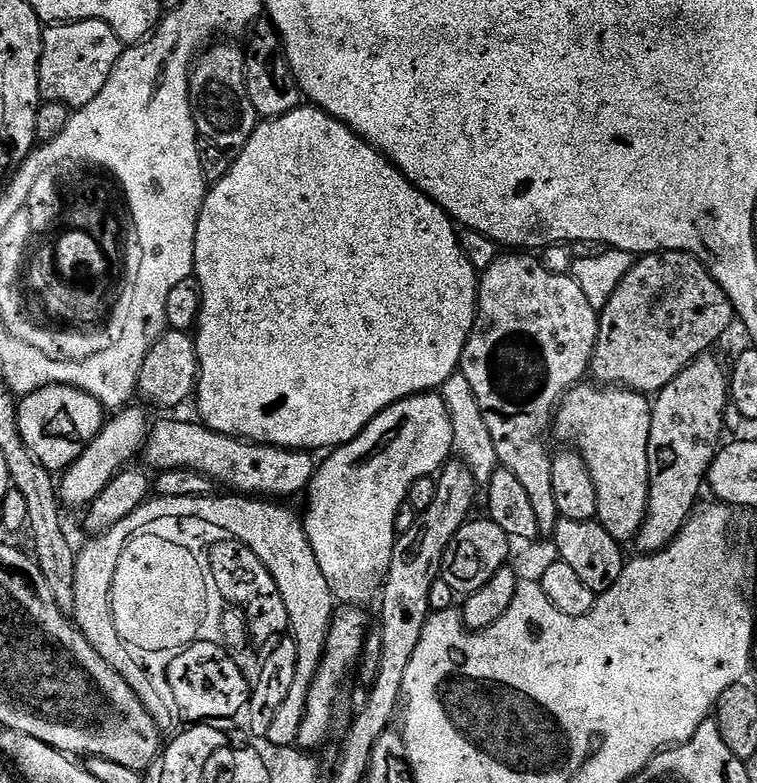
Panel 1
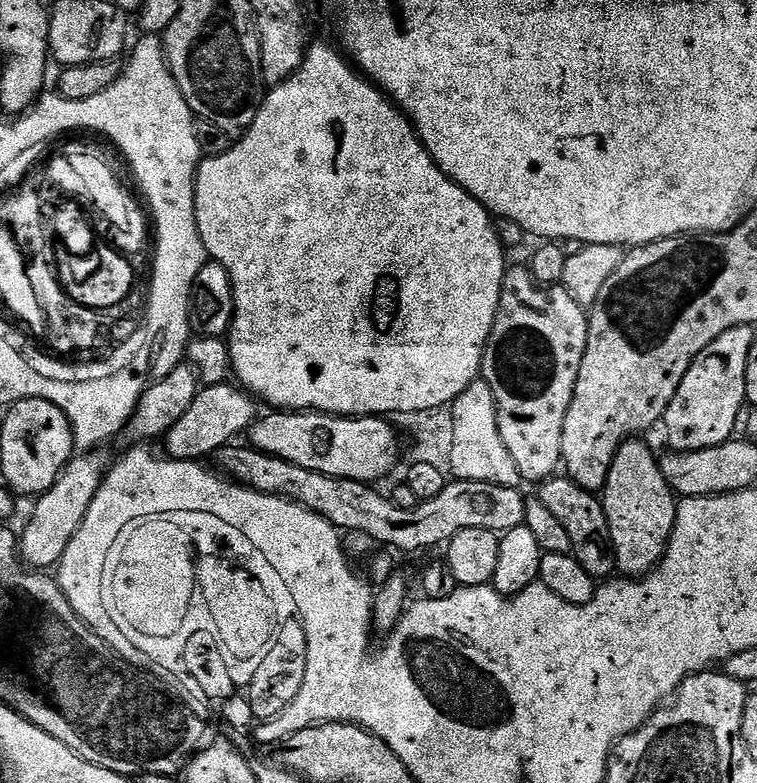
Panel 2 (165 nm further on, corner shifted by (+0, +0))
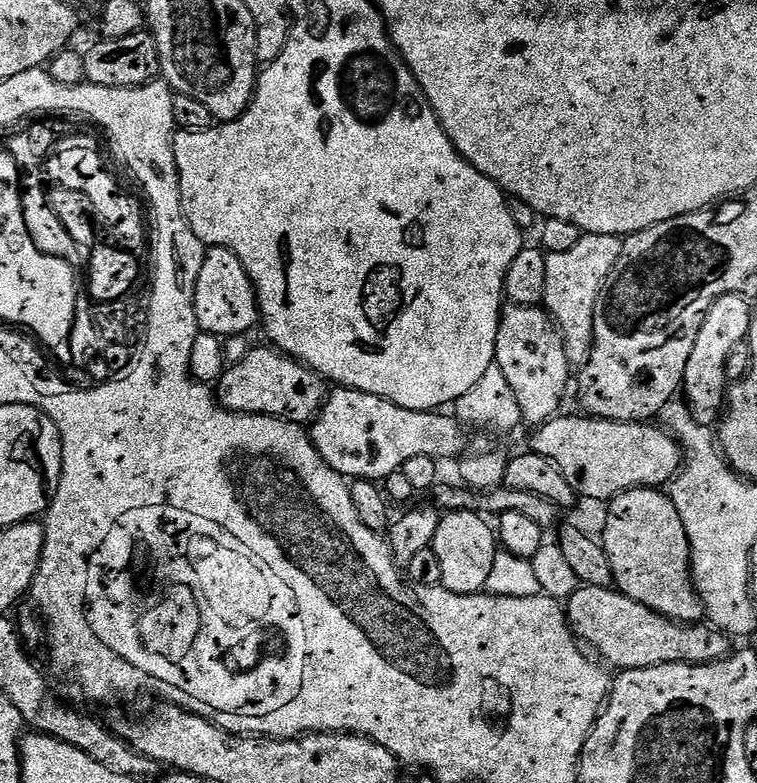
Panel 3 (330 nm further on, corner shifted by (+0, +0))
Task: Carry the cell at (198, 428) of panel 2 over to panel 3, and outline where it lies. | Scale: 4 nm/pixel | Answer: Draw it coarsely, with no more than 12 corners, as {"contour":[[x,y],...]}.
{"contour":[[270,346],[220,377],[232,414],[306,426],[330,394],[320,373]]}

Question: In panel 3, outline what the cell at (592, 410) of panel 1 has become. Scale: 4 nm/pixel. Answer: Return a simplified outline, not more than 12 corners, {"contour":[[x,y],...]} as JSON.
{"contour":[[671,495],[612,497],[603,546],[615,587],[694,624],[706,616]]}

